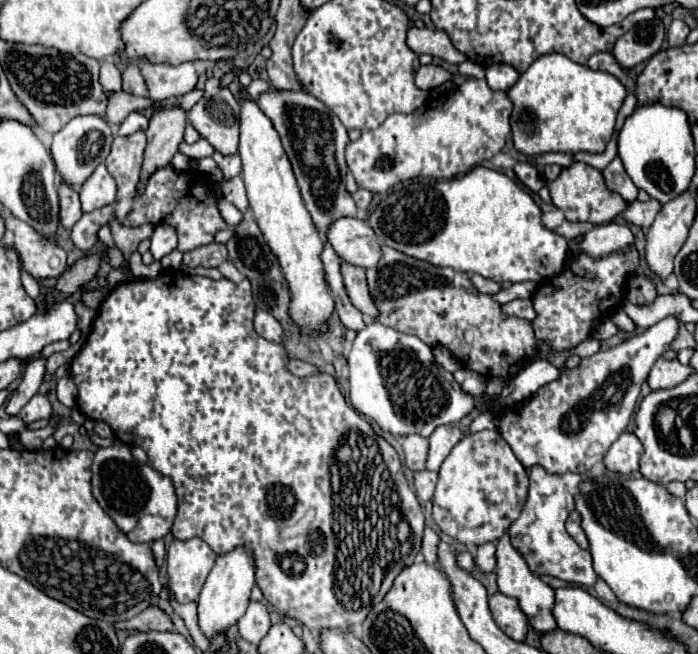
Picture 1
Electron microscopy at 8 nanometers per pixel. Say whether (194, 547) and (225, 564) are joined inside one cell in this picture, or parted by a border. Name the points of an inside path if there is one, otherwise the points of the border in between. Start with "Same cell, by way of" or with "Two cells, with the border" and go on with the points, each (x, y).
Two cells, with the border (196, 603), (218, 555)

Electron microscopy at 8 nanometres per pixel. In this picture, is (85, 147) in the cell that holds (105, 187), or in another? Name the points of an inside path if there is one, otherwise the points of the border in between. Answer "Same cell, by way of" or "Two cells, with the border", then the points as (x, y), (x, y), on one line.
Two cells, with the border (79, 190), (93, 175), (97, 166), (104, 164)

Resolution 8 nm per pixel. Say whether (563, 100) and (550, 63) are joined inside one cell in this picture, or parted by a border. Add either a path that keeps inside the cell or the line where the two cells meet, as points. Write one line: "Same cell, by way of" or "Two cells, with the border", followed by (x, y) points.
Same cell, by way of (565, 79)

